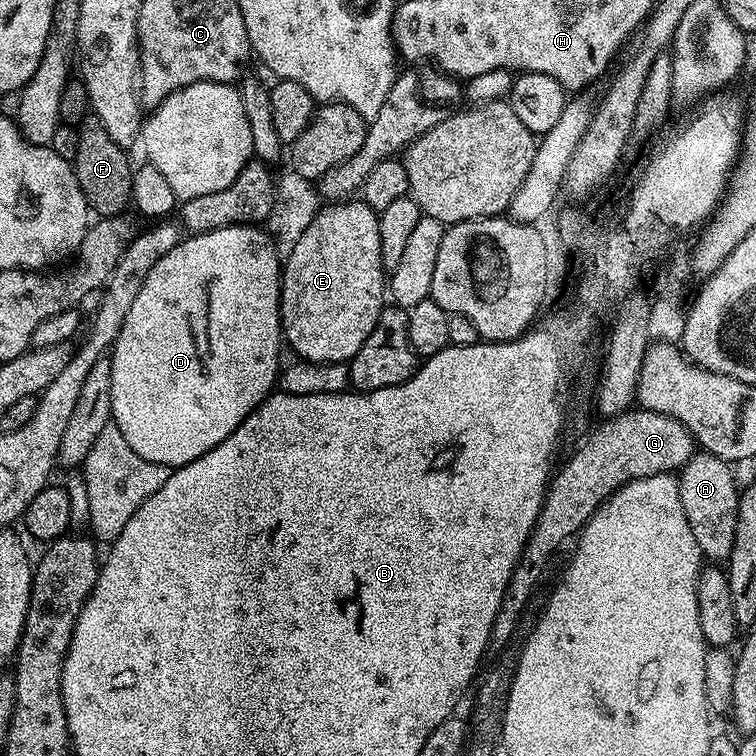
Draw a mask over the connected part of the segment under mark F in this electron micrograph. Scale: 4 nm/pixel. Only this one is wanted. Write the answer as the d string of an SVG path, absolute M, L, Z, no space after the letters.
M95 118L85 119L78 128L78 154L74 161L78 186L86 194L89 209L97 217L107 218L121 215L129 207L132 198L133 165L128 165L129 153L106 134L102 122Z

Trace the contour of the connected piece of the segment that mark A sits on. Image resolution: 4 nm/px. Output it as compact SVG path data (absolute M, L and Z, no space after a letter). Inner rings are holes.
M700 450L684 463L678 473L682 510L686 510L688 528L694 533L694 542L698 542L701 557L708 562L727 561L734 546L741 489L738 484L736 488L732 468L729 461Z

